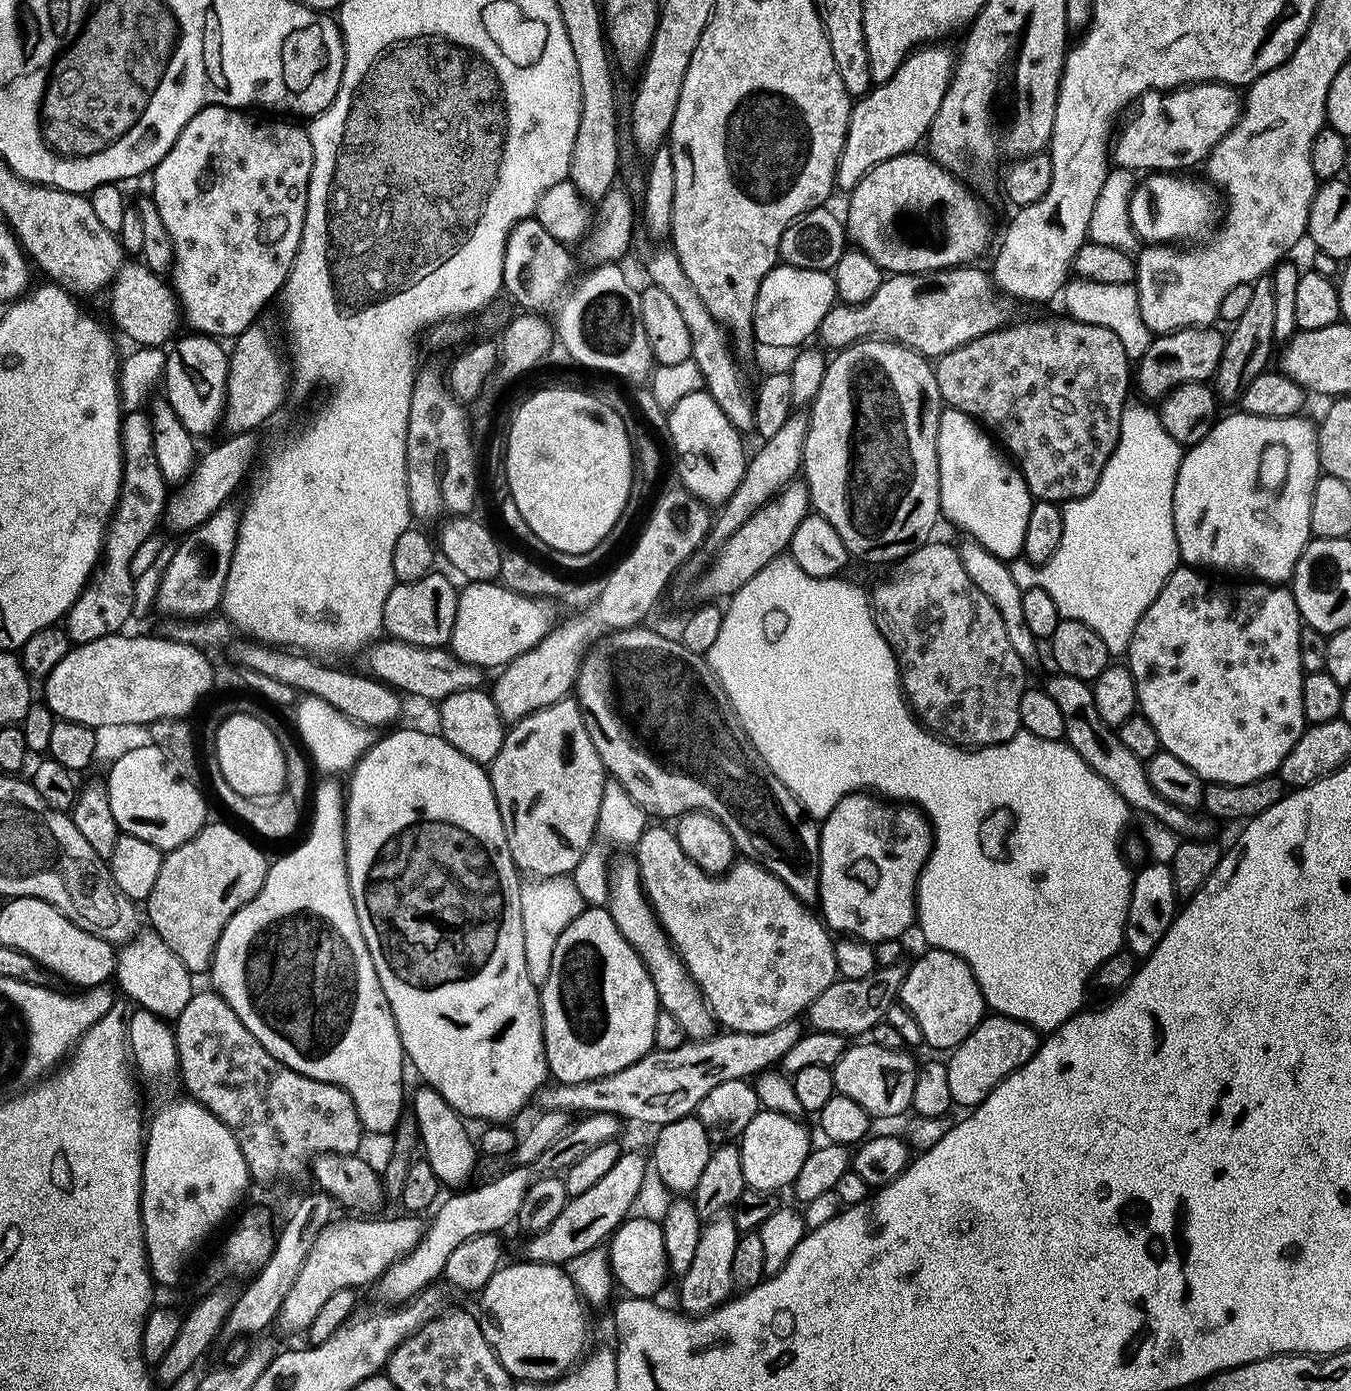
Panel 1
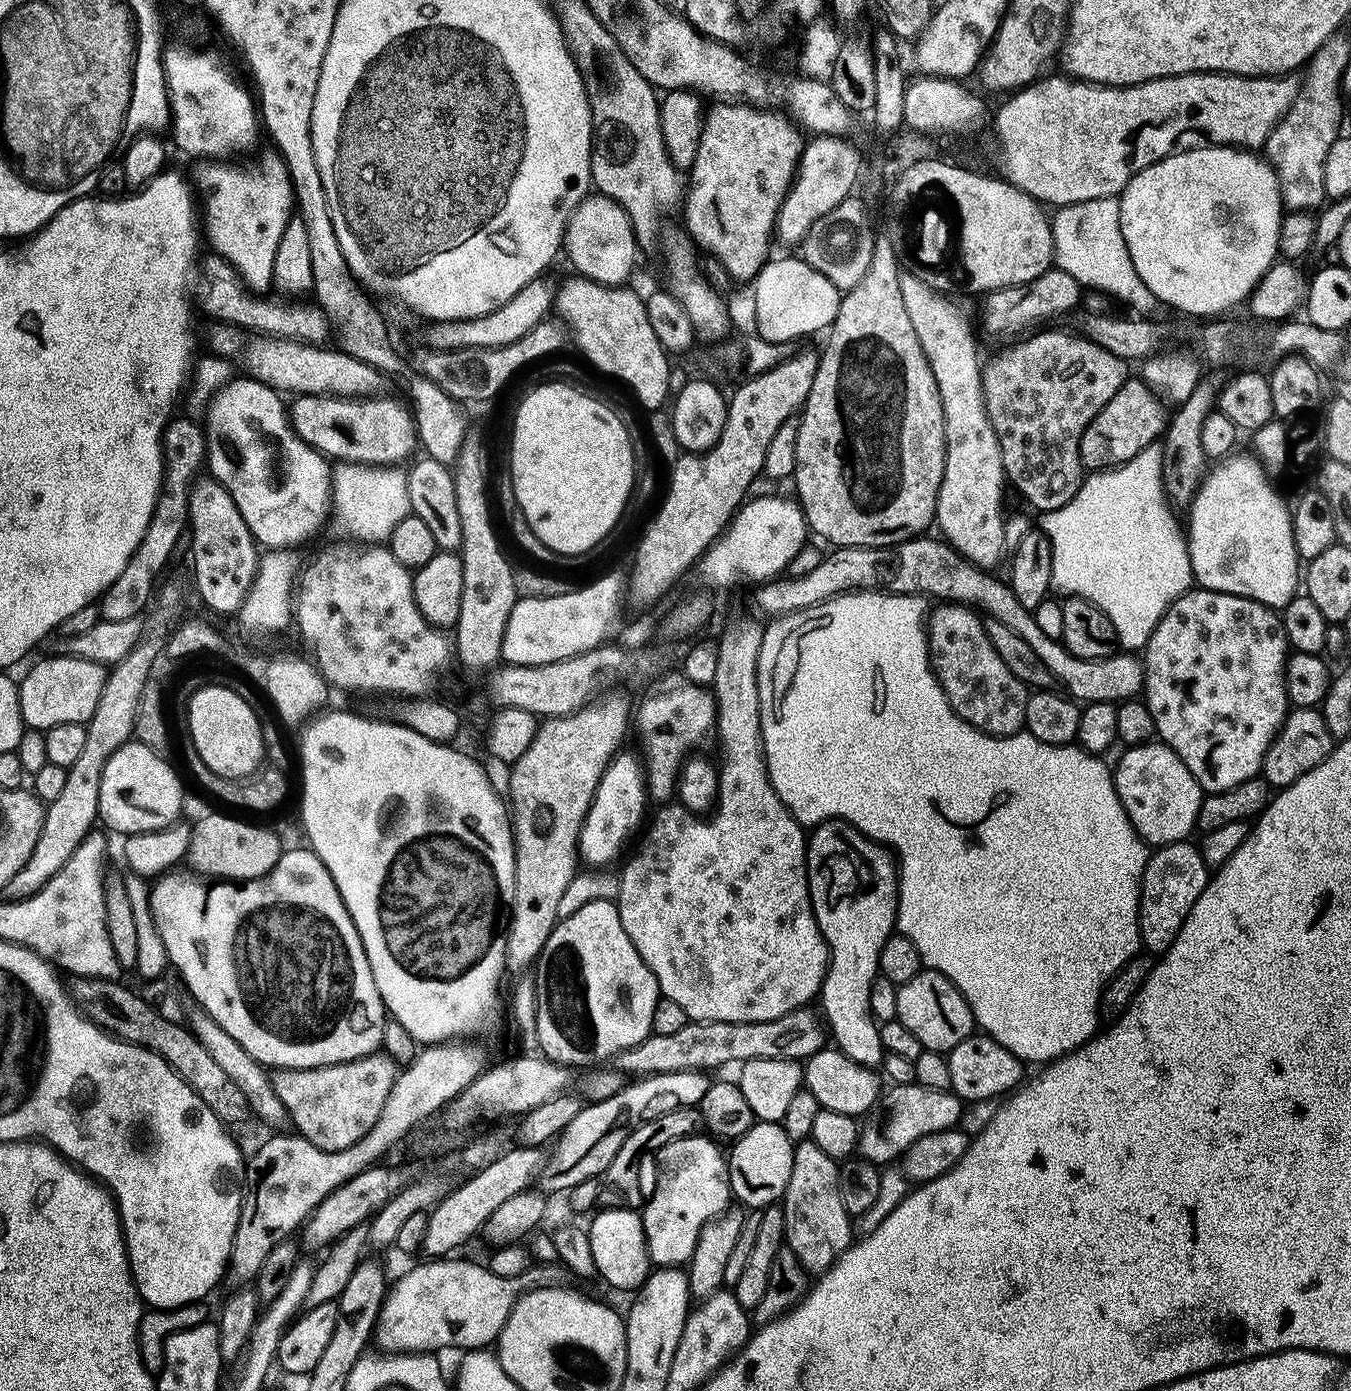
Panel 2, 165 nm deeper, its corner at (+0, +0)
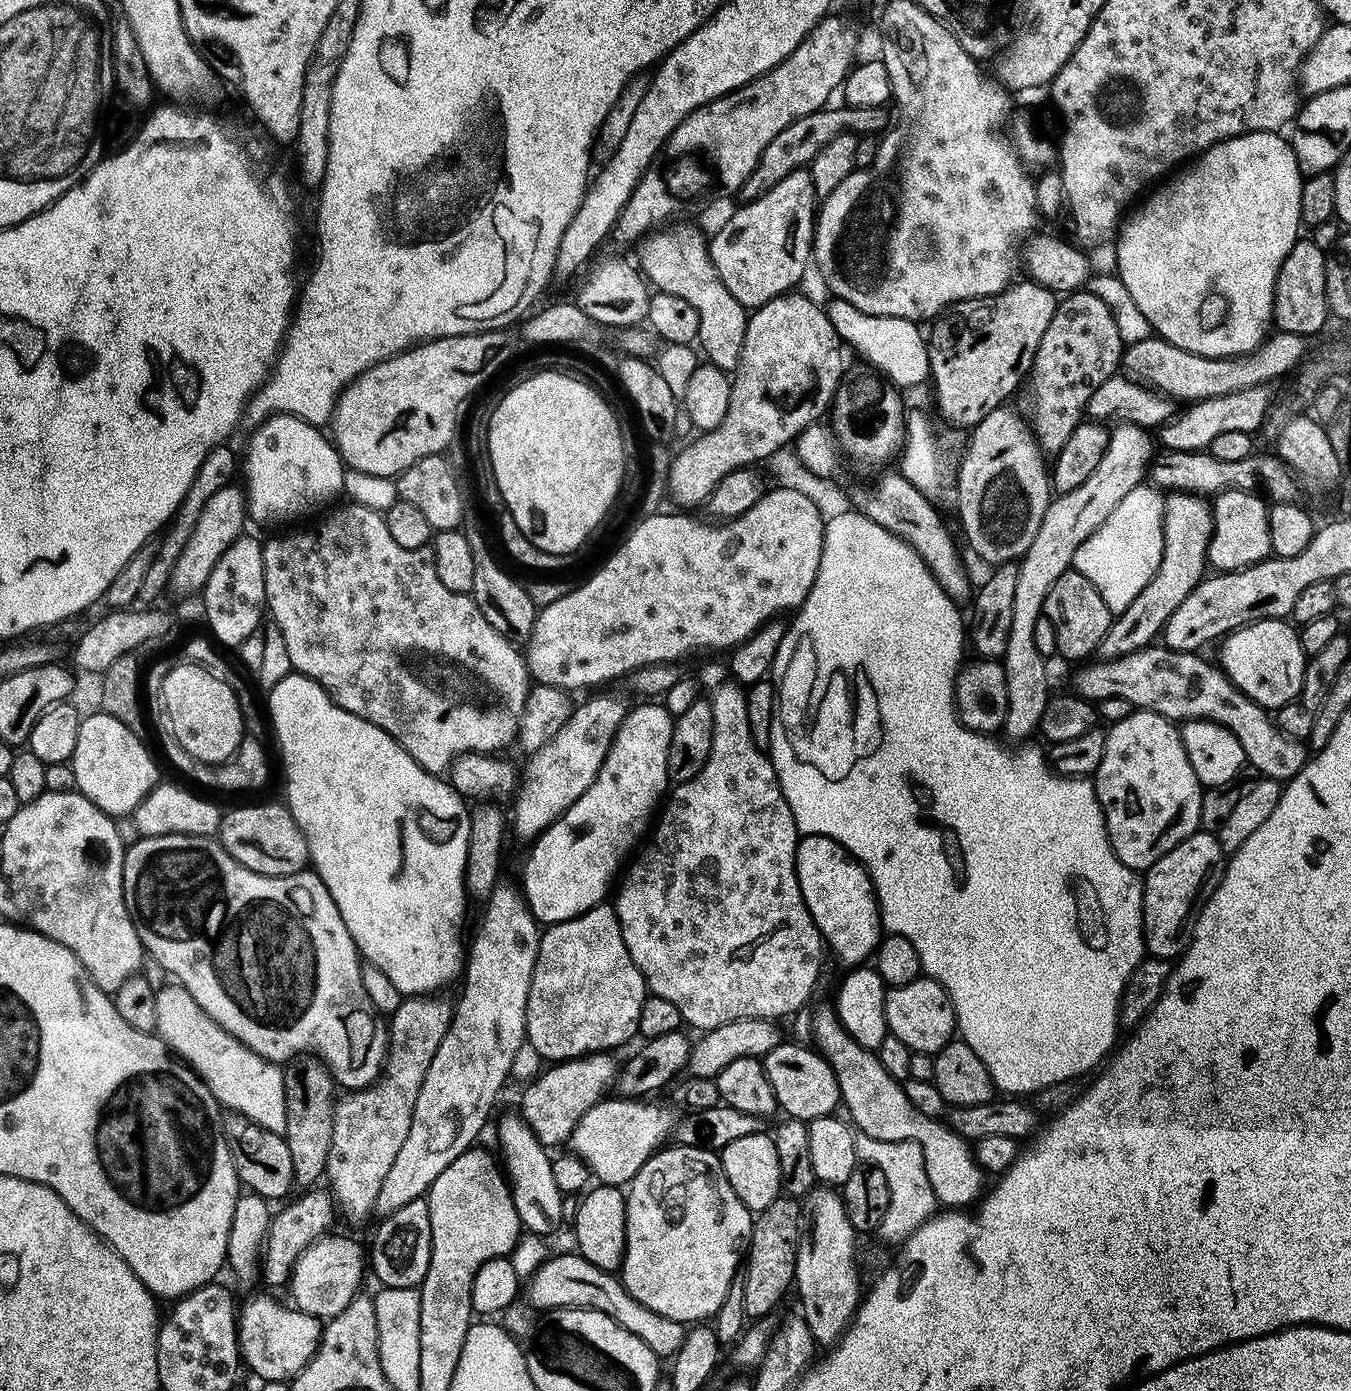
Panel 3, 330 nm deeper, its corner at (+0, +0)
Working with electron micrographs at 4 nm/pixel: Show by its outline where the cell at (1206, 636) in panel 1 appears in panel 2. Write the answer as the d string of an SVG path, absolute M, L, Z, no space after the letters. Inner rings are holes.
M1193 586L1187 592L1183 592L1176 601L1164 612L1158 626L1150 634L1148 644L1142 650L1142 663L1144 666L1144 687L1142 699L1154 718L1156 736L1169 748L1175 750L1178 758L1194 774L1194 778L1204 789L1205 793L1221 792L1230 786L1238 786L1238 782L1246 782L1251 776L1261 771L1262 765L1269 755L1272 740L1276 737L1280 727L1284 724L1284 717L1290 711L1288 691L1284 685L1284 665L1287 664L1290 655L1288 639L1280 625L1277 609L1268 608L1262 602L1251 600L1245 596L1235 596L1225 592L1215 592L1209 588Z

